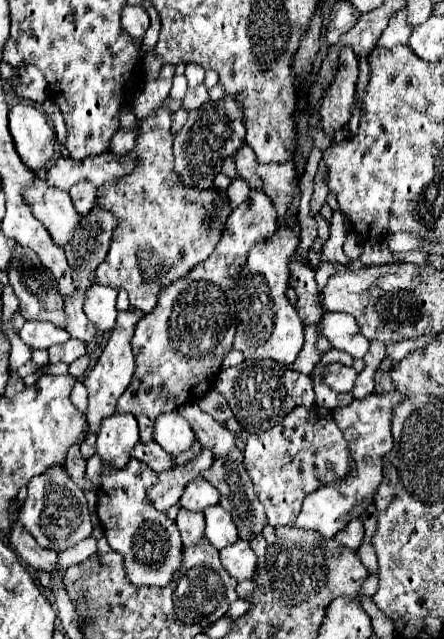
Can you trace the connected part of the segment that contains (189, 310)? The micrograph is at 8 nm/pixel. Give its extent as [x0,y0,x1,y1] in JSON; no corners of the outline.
[118,190,276,442]

